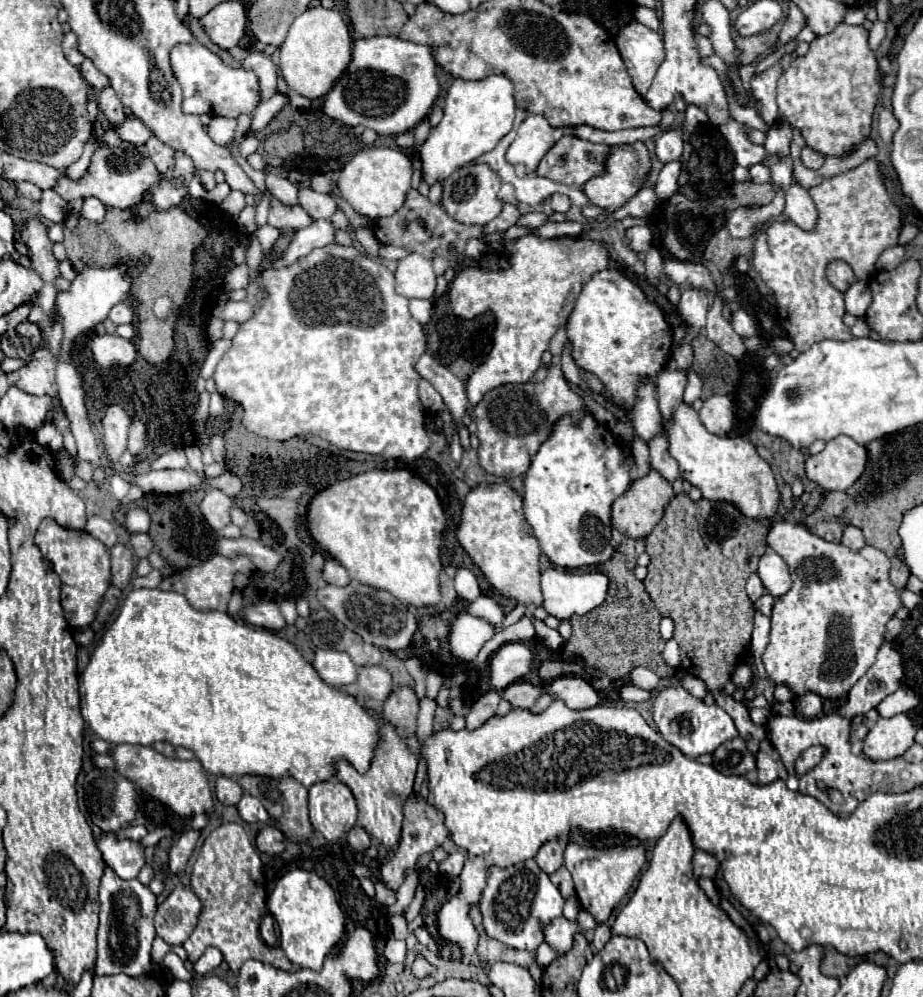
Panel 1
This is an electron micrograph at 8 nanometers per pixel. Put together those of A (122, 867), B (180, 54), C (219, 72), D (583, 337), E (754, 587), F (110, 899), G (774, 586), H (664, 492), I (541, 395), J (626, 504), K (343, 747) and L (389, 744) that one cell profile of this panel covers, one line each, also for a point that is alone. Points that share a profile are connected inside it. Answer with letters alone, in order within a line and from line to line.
A
B C
D
E
F
G
H J
I
K
L

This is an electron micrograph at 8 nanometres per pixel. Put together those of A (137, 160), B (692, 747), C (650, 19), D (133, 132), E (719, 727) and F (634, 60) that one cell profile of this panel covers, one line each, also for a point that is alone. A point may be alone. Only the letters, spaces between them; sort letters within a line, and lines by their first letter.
A
B E
C
D
F

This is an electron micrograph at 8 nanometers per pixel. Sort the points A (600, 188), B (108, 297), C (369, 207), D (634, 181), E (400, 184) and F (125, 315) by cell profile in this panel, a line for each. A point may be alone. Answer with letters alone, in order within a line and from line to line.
A D
B
C E
F

